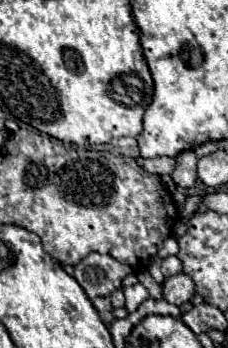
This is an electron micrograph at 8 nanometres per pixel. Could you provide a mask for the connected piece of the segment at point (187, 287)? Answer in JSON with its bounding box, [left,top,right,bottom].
[164,273,194,305]

